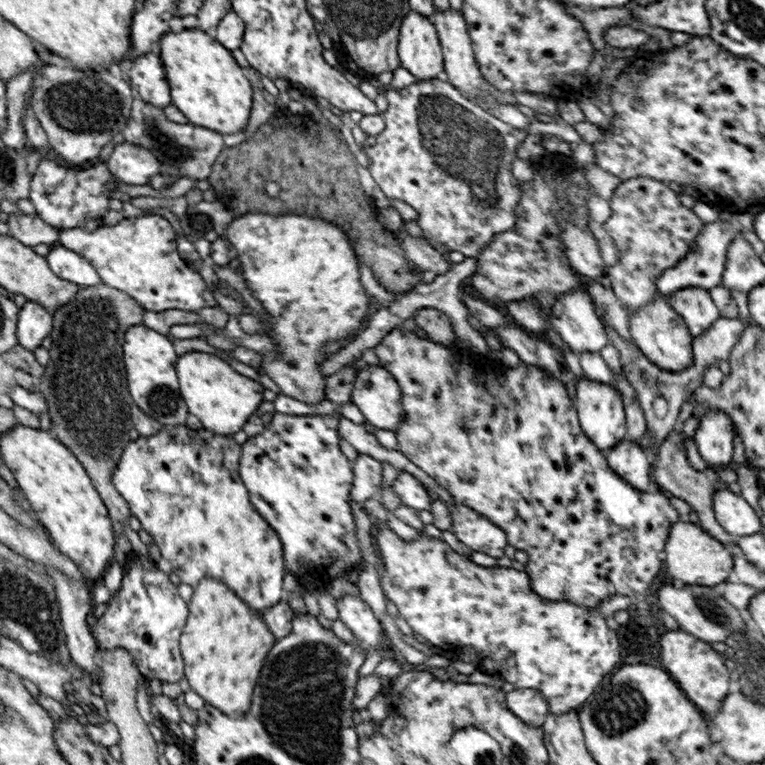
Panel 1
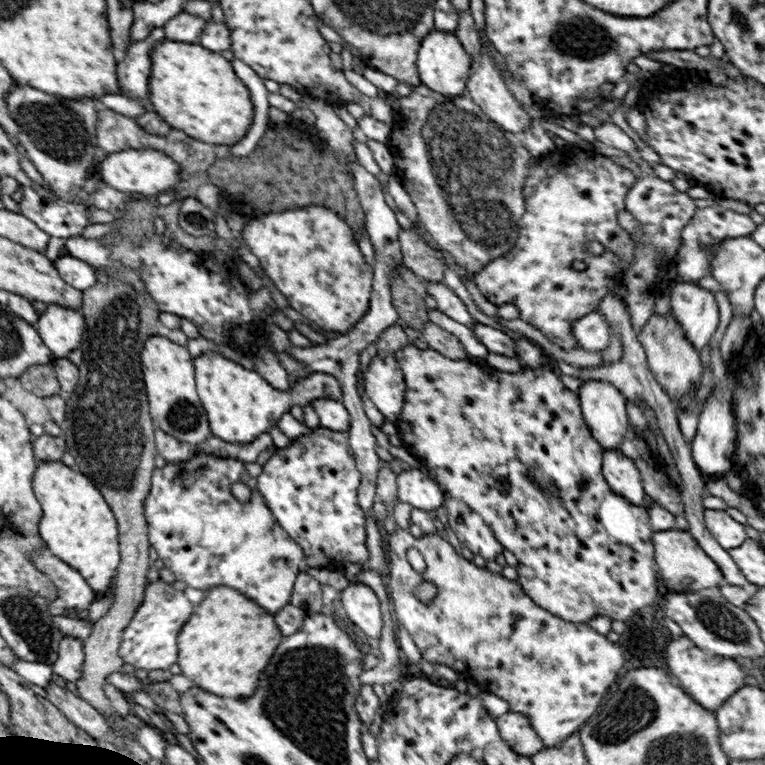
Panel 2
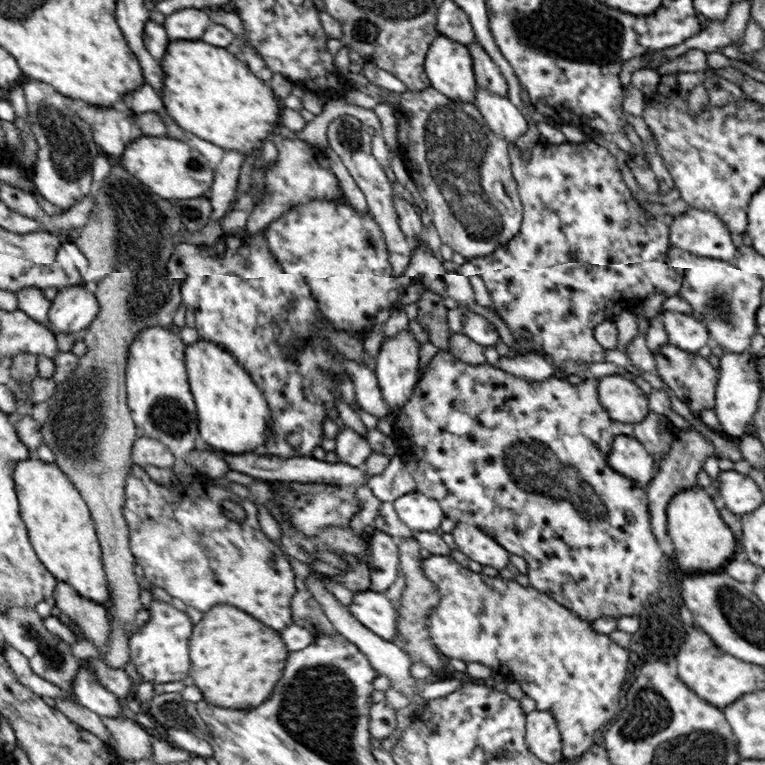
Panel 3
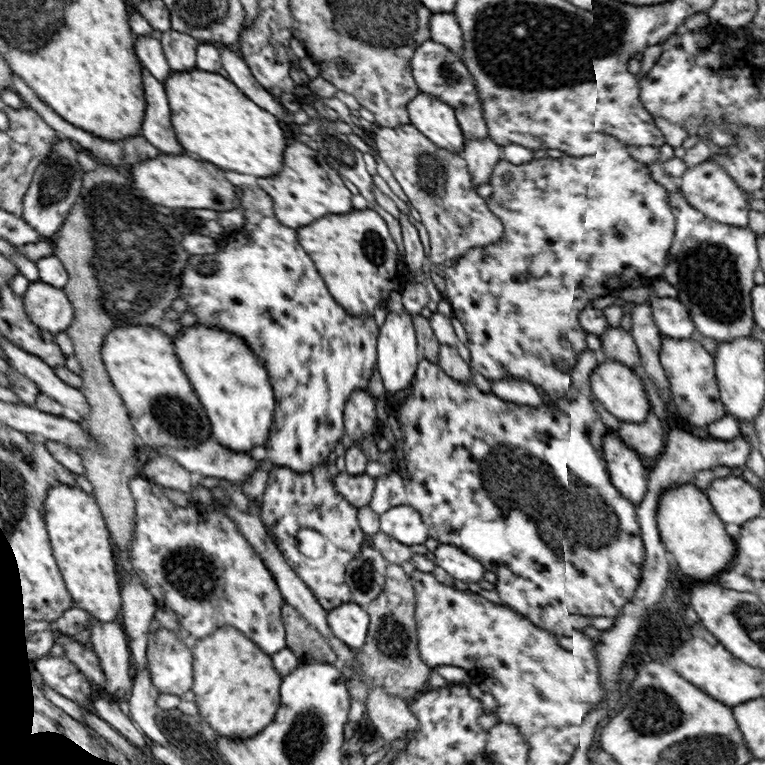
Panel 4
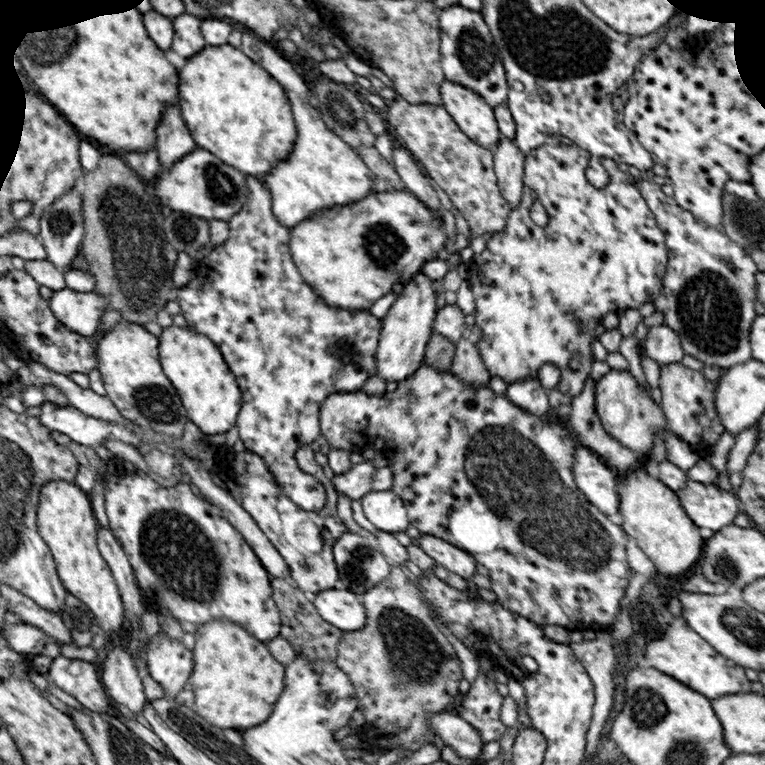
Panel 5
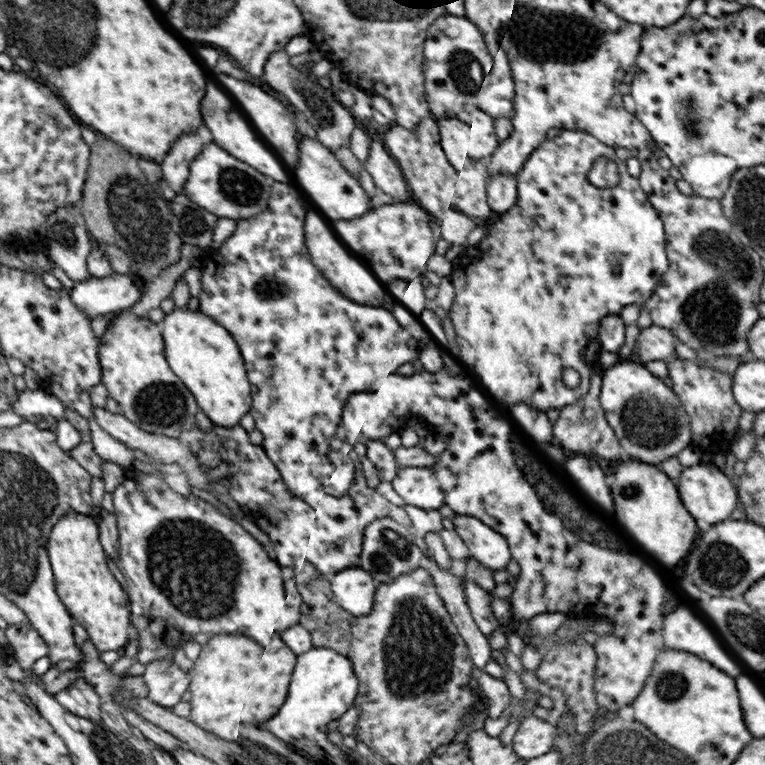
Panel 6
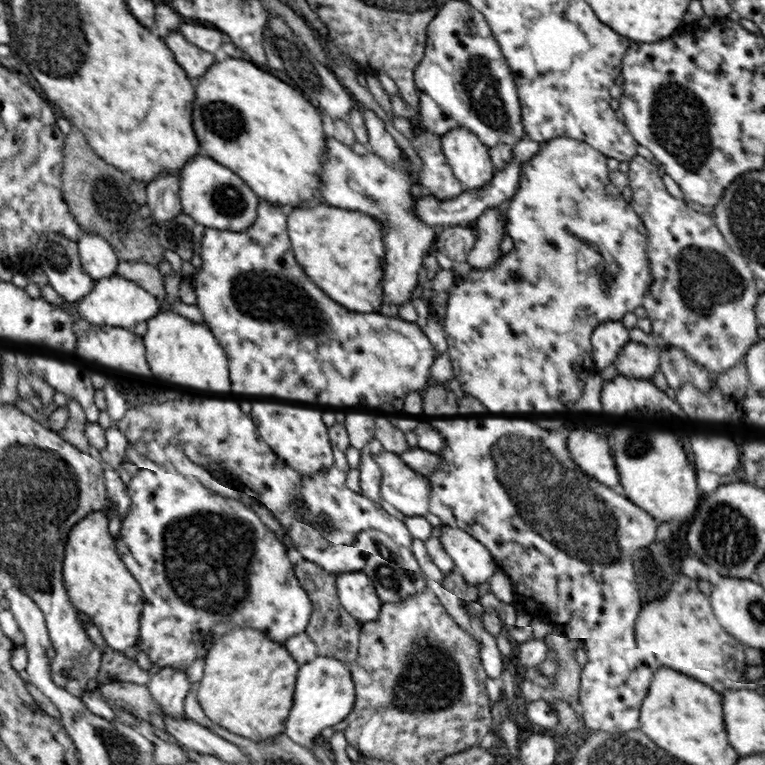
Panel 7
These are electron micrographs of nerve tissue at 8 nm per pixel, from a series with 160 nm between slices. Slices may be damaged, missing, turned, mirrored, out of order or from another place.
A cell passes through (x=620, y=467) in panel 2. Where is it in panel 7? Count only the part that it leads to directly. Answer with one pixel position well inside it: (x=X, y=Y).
(x=593, y=454)

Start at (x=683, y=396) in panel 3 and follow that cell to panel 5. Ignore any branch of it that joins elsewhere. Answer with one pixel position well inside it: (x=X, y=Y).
(x=688, y=400)

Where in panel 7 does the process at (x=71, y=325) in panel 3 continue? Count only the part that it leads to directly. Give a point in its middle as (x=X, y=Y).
(x=113, y=302)

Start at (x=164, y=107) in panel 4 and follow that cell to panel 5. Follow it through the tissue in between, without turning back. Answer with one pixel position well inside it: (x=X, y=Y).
(x=173, y=142)

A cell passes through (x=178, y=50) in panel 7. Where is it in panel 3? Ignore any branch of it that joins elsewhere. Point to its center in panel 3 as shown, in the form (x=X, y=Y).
(x=189, y=25)

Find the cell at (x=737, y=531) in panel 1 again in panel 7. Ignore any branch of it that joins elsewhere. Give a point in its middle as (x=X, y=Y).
(x=713, y=446)

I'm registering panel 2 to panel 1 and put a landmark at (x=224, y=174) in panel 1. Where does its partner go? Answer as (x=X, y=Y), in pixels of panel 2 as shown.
(x=218, y=173)

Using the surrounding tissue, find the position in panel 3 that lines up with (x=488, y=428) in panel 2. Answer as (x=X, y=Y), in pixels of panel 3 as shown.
(x=489, y=431)

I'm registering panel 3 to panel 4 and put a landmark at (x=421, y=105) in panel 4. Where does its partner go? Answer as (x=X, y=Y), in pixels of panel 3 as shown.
(x=442, y=71)

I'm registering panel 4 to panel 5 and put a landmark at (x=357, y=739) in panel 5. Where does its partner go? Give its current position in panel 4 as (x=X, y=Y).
(x=345, y=751)

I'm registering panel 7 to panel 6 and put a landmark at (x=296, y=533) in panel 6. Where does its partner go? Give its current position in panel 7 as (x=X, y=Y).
(x=288, y=511)

